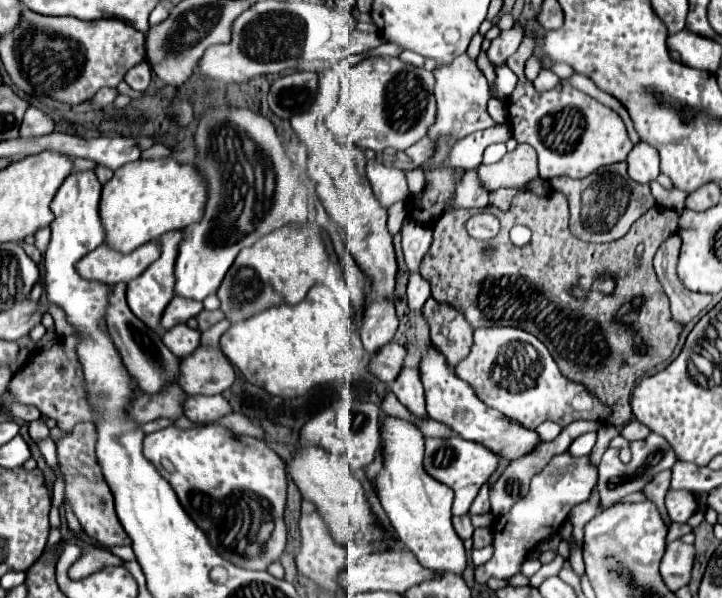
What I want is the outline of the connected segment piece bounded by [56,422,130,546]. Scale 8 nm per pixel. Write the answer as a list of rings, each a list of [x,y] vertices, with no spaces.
[[[80,422],[56,440],[56,454],[58,454],[58,470],[64,478],[66,490],[64,490],[64,502],[72,508],[78,522],[82,524],[84,532],[96,540],[100,546],[128,546],[130,538],[124,532],[122,524],[118,522],[116,510],[114,510],[114,498],[108,488],[108,484],[102,480],[102,470],[96,462],[94,454],[94,422]]]

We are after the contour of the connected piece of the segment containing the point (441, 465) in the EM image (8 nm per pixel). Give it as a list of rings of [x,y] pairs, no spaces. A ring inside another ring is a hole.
[[[458,434],[450,436],[450,438],[426,438],[426,456],[424,456],[424,470],[436,478],[438,482],[450,486],[454,490],[454,506],[452,506],[452,514],[462,516],[468,514],[470,504],[474,502],[474,498],[478,496],[480,488],[488,482],[490,474],[496,470],[498,466],[498,456],[488,450],[486,446],[472,442],[472,440],[464,440]]]

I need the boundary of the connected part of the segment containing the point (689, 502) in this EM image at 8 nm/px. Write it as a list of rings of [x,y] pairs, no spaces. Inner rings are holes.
[[[668,490],[666,508],[672,522],[688,522],[698,512],[698,498],[688,490]]]

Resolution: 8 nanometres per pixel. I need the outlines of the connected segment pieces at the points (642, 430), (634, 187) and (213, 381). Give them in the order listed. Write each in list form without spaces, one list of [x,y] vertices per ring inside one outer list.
[[[630,420],[622,430],[620,436],[624,436],[626,440],[642,440],[650,434],[650,430],[646,426],[642,426],[638,420]]]
[[[612,164],[596,170],[594,174],[582,180],[570,180],[566,176],[552,178],[552,190],[562,192],[570,204],[570,232],[584,240],[584,242],[614,242],[630,230],[630,226],[650,208],[656,204],[654,196],[650,194],[648,184],[634,182],[628,172],[628,164]]]
[[[200,346],[182,360],[178,384],[186,394],[222,394],[236,380],[230,360],[220,348]]]

